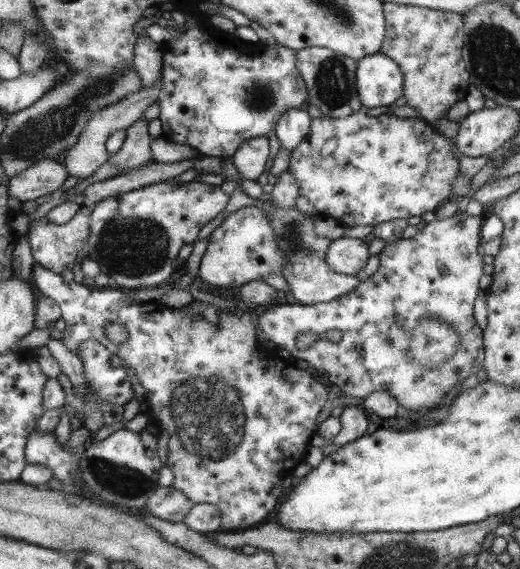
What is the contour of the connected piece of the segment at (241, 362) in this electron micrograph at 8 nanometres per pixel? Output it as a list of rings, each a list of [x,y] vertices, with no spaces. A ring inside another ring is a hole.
[[[37,264],[33,266],[33,276],[31,276],[31,280],[35,280],[37,290],[43,292],[43,296],[47,296],[49,300],[53,300],[55,306],[61,310],[61,320],[65,322],[65,330],[61,332],[61,342],[65,344],[65,348],[67,348],[69,352],[73,352],[73,354],[79,358],[79,348],[81,348],[81,344],[85,344],[85,342],[89,342],[89,340],[97,340],[97,342],[103,344],[111,354],[115,354],[117,358],[125,360],[127,368],[133,370],[133,374],[135,374],[135,378],[139,380],[139,384],[147,390],[147,396],[145,396],[145,400],[143,400],[143,412],[153,420],[153,426],[157,426],[159,432],[165,430],[165,432],[171,434],[171,436],[169,436],[169,444],[167,444],[167,456],[169,456],[169,458],[167,458],[167,464],[165,464],[167,468],[173,470],[173,476],[175,476],[171,488],[175,488],[175,490],[183,492],[185,496],[189,496],[189,500],[191,500],[193,504],[211,504],[211,506],[217,506],[217,508],[221,510],[221,528],[219,528],[221,532],[245,532],[245,530],[249,530],[249,528],[255,526],[255,524],[261,526],[261,522],[265,520],[265,516],[267,516],[267,514],[275,508],[275,504],[279,502],[279,492],[283,494],[281,480],[287,478],[287,474],[291,474],[291,468],[299,466],[299,462],[305,458],[305,452],[307,452],[305,446],[307,446],[311,434],[313,434],[315,428],[317,428],[315,418],[317,418],[317,414],[321,412],[321,408],[323,408],[323,404],[325,404],[325,400],[327,400],[327,388],[323,390],[323,384],[315,382],[315,380],[311,378],[311,374],[309,374],[309,378],[307,378],[307,370],[293,368],[291,362],[289,362],[289,366],[285,366],[287,362],[281,362],[281,360],[277,358],[277,354],[271,354],[271,352],[267,354],[267,350],[259,348],[257,342],[255,342],[255,328],[251,326],[251,320],[253,320],[253,318],[251,318],[251,314],[247,316],[247,312],[243,314],[241,320],[235,318],[233,314],[221,312],[221,314],[217,314],[217,320],[215,320],[215,324],[213,324],[213,322],[207,322],[207,320],[201,318],[201,316],[189,316],[189,314],[185,314],[183,310],[165,308],[165,306],[159,304],[159,302],[129,302],[129,296],[127,296],[125,292],[119,292],[119,290],[93,288],[93,286],[87,286],[87,284],[75,284],[75,282],[65,284],[59,274],[55,274],[55,272],[47,270],[47,268],[41,268],[41,266],[37,266]],[[107,322],[123,324],[123,326],[129,330],[129,342],[127,342],[127,344],[113,346],[111,340],[107,340],[107,338],[105,338],[105,332],[103,332],[103,326],[105,326]],[[271,368],[277,370],[275,378],[273,378]]]

